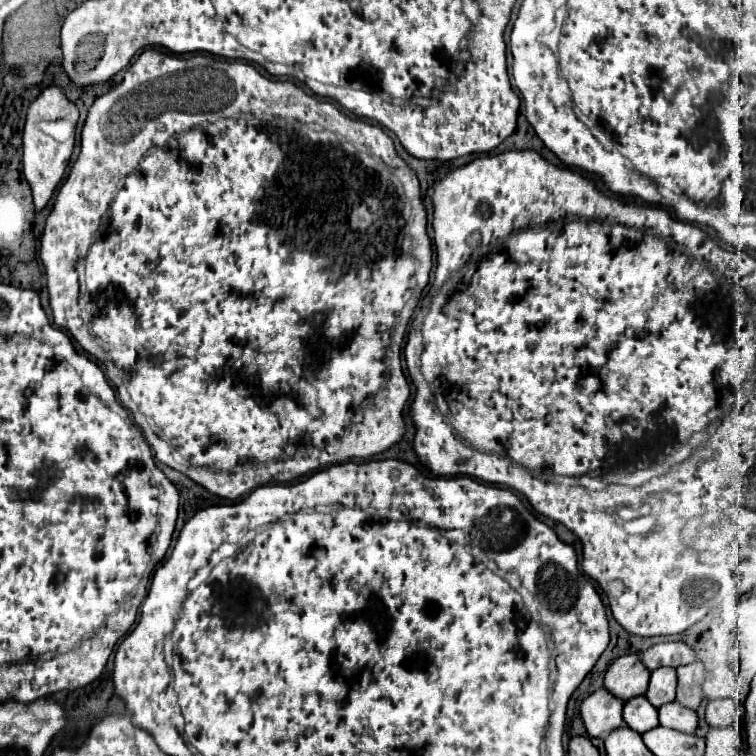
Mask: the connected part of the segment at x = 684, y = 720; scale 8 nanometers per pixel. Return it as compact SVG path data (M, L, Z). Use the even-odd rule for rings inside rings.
M676 700L660 706L658 714L660 714L660 726L666 726L666 728L672 728L672 730L692 734L696 730L696 726L698 726L696 712L686 708L686 706L682 706Z

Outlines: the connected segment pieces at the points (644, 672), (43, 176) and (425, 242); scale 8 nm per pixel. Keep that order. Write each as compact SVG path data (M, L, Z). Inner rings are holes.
M626 654L614 660L606 672L604 688L622 700L646 694L650 670L636 654Z
M56 84L42 90L40 96L28 106L26 126L24 126L22 162L24 162L24 176L32 186L36 210L42 210L48 204L56 186L60 184L60 180L66 174L66 168L68 168L68 162L70 162L70 156L72 156L74 144L76 144L76 132L74 130L76 130L76 124L78 124L78 116L80 116L78 106ZM70 124L72 124L72 132L68 136L58 134L62 130L62 126L70 126Z
M146 48L126 70L124 80L106 94L98 96L90 106L82 128L78 162L74 162L68 180L62 184L42 234L40 258L46 268L50 306L56 326L66 330L98 362L104 366L106 362L112 362L118 368L118 380L128 392L126 402L134 410L134 422L146 436L156 460L186 474L212 494L228 500L236 500L264 484L294 482L308 472L348 462L336 458L368 460L388 450L404 434L402 410L410 396L410 386L400 368L400 342L406 324L419 305L420 294L428 284L432 268L432 248L426 234L426 214L420 202L420 186L416 174L394 152L392 140L384 140L388 134L384 134L380 126L368 124L360 118L350 118L348 128L348 118L340 116L336 106L326 112L324 104L328 102L320 102L292 82L266 78L244 62L218 60L202 54L180 58L158 48ZM280 114L288 114L292 122L280 118ZM270 122L284 122L286 142L280 138L282 130L276 130L280 126ZM294 122L296 126L308 128L292 128L290 124ZM384 142L390 144L388 152L382 150ZM356 260L370 260L370 274L362 276Z

